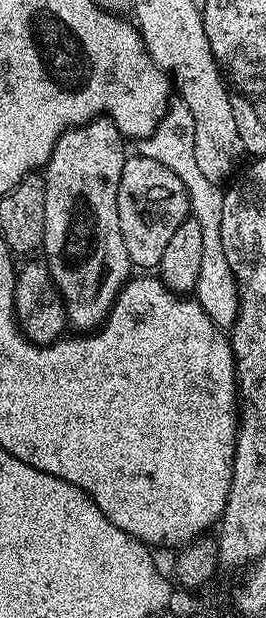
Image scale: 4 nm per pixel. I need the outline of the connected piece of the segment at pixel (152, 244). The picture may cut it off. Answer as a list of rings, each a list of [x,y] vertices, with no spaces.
[[[135,153],[124,162],[119,186],[119,220],[121,237],[125,237],[129,257],[136,268],[158,268],[161,253],[175,229],[185,218],[185,192],[183,183],[175,174],[149,157]]]

